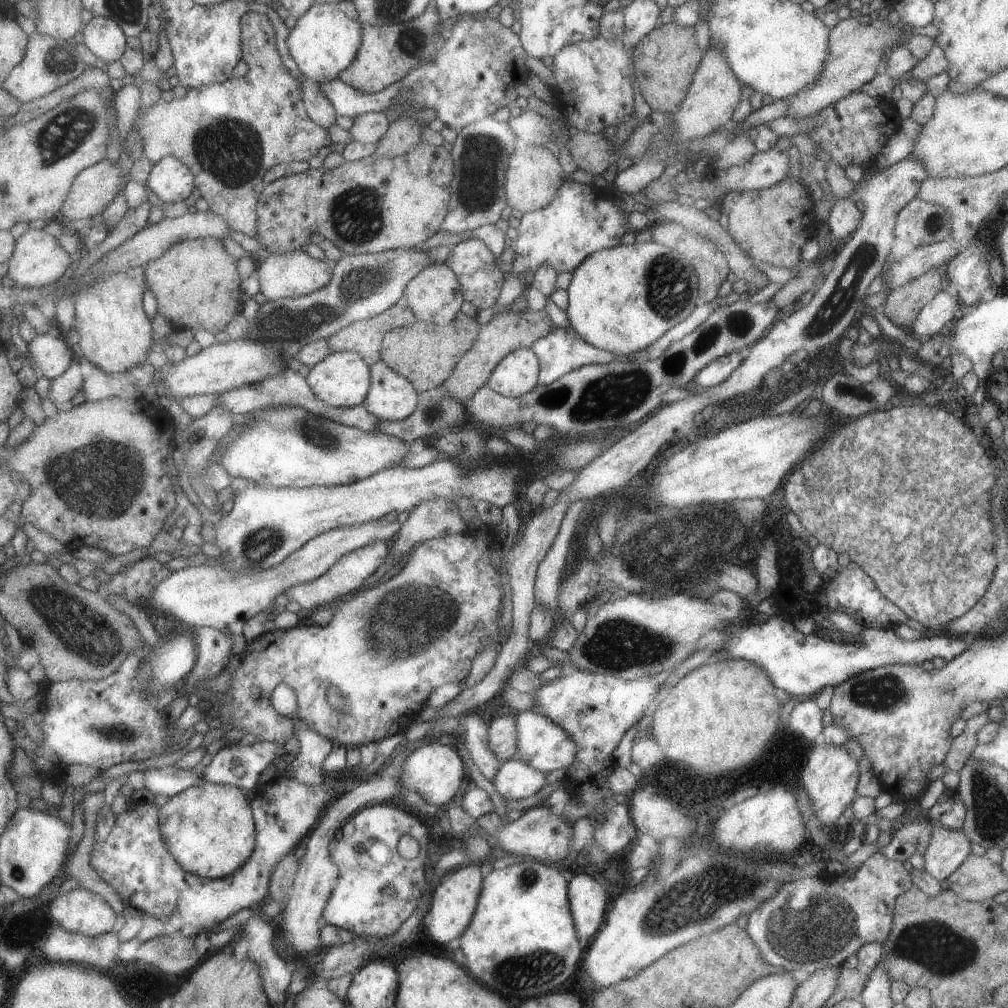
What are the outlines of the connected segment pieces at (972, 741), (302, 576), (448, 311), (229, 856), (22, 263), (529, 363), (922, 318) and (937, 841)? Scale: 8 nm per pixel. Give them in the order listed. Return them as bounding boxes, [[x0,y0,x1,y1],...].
[[944,705,988,770],[150,520,402,656],[404,263,465,325],[160,782,258,879],[8,229,76,286],[488,349,540,397],[907,290,959,341],[923,823,970,880]]

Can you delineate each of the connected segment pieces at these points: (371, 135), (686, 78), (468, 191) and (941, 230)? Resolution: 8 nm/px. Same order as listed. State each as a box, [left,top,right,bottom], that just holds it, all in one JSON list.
[[349,111,391,144],[635,23,702,115],[442,117,519,234],[892,197,951,248]]

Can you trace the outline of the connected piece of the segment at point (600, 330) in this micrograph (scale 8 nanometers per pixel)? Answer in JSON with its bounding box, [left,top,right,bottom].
[566,240,699,359]

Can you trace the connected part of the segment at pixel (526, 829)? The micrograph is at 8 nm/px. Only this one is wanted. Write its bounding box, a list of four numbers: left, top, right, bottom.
[494,804,575,863]

